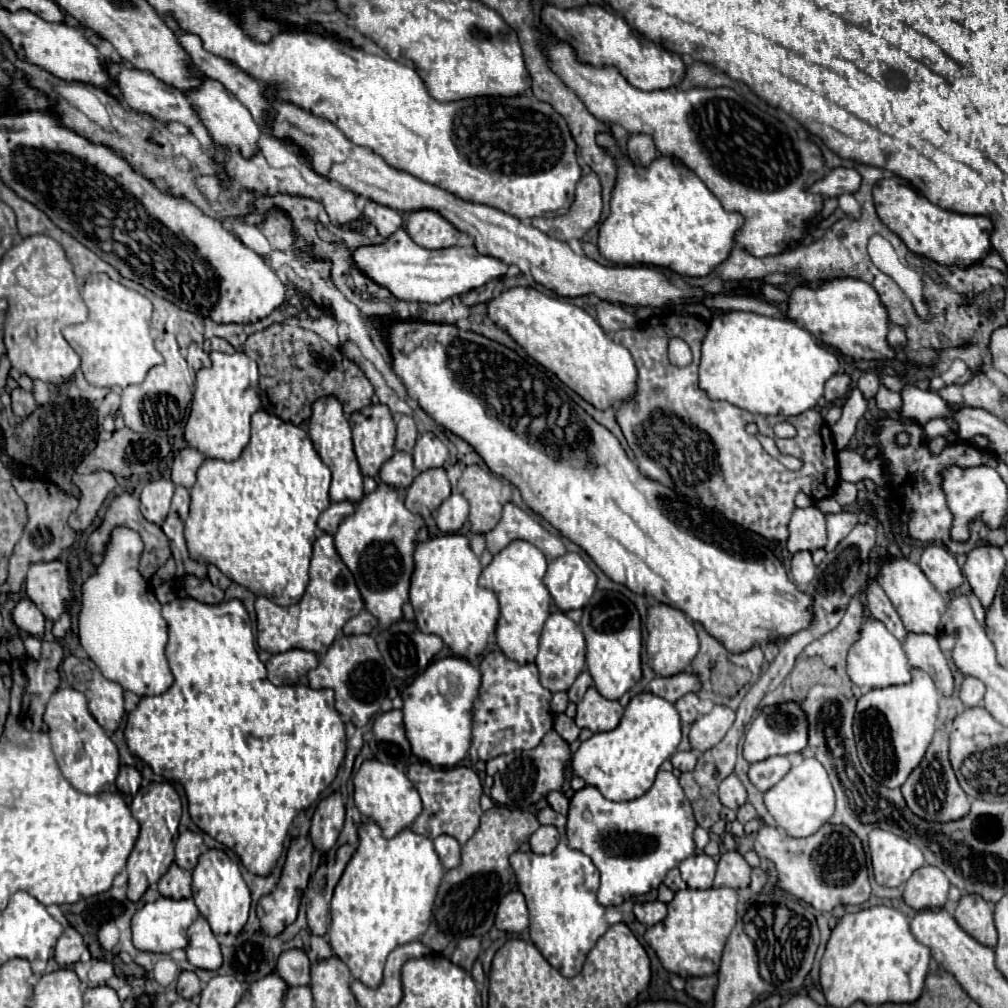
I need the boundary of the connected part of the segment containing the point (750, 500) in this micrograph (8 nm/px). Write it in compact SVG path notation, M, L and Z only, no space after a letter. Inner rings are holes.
M663 313L643 321L637 329L623 329L613 335L617 343L631 351L639 371L639 393L633 401L627 401L617 409L617 423L635 453L639 469L647 477L687 497L691 497L693 489L703 505L717 509L729 521L767 539L787 541L787 525L797 509L795 497L805 493L807 497L823 499L831 497L837 487L839 473L833 433L817 409L785 419L753 415L727 401L711 401L697 385L699 349L705 333L707 323L703 319ZM673 337L683 339L693 351L693 361L687 367L675 367L669 363L667 345ZM749 421L757 423L761 435L773 437L783 455L799 457L803 467L799 471L789 471L773 459L761 447L759 439L745 431ZM779 421L791 423L797 429L797 435L791 439L779 439L773 433L773 425ZM667 433L675 443L661 443Z

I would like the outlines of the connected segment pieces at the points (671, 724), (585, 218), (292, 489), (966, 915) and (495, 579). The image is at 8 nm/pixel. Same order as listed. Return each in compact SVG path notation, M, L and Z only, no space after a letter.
M649 691L637 693L625 707L621 723L607 733L595 733L583 741L573 755L571 767L587 785L597 787L611 801L629 801L647 793L663 761L667 761L681 741L681 719L673 703Z
M595 173L583 175L577 183L575 201L565 215L531 219L531 225L559 241L581 239L601 217L601 185Z
M257 411L251 417L251 441L249 445L243 449L241 457L237 461L219 461L219 459L205 459L203 465L197 471L197 483L191 489L191 511L189 517L185 521L185 539L187 539L187 549L189 549L189 557L199 561L199 563L207 563L207 565L215 565L223 575L227 575L231 581L247 587L249 591L253 591L255 595L265 595L269 597L273 603L281 605L281 607L289 607L301 601L307 583L309 583L309 561L311 561L311 553L313 553L313 541L315 541L315 529L317 529L317 517L329 507L331 499L329 499L329 483L331 483L331 473L327 469L327 465L319 459L317 451L311 445L309 435L293 425L293 423L285 423L275 415L269 415L265 411Z
M963 895L957 909L955 909L955 921L963 931L967 931L973 939L987 947L997 945L997 931L993 925L993 913L991 905L979 895Z
M515 541L507 545L501 553L497 553L479 577L479 585L493 589L501 605L501 617L495 629L497 647L511 661L519 665L527 665L535 661L537 647L539 647L539 635L545 625L545 619L549 617L551 595L547 587L543 585L543 577L545 577L547 568L545 555L535 545L527 541Z

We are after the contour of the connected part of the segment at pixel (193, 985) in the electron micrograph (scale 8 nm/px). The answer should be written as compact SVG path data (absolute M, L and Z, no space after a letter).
M183 971L179 975L179 983L177 983L177 993L185 999L193 999L195 995L201 993L201 981L193 971Z

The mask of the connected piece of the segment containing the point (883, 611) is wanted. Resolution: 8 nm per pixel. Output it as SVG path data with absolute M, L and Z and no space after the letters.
M869 581L869 589L867 589L867 607L873 619L881 621L889 633L893 633L901 643L907 637L907 629L903 627L903 621L897 613L897 609L893 607L893 603L889 601L889 597L885 595L885 591L875 583Z

